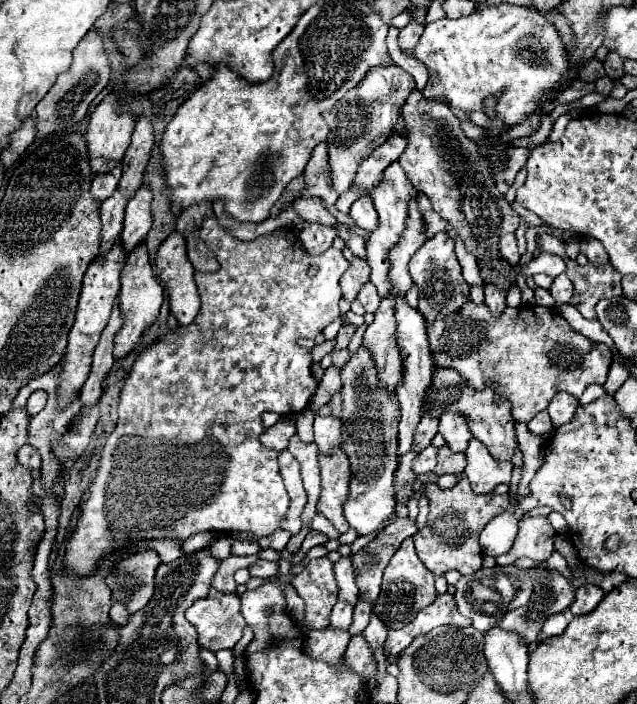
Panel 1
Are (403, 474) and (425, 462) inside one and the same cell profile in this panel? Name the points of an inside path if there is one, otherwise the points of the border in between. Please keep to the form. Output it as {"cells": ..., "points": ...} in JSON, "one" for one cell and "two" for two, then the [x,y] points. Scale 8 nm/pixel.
{"cells":"two","points":[[417,476],[412,471],[412,463],[414,462],[414,459],[416,459],[416,457],[421,453],[421,450]]}

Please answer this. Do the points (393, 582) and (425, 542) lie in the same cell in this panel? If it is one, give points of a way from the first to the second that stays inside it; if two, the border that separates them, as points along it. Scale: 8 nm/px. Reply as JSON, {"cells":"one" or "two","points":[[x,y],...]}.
{"cells":"two","points":[[412,538],[418,557],[420,557],[422,563],[424,563],[424,565],[426,565],[426,567],[435,576]]}

